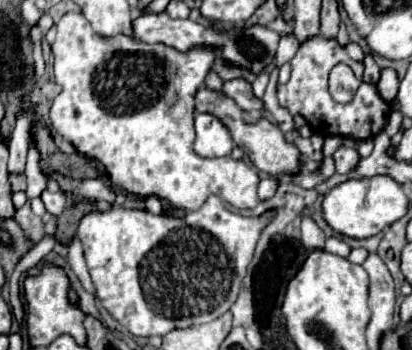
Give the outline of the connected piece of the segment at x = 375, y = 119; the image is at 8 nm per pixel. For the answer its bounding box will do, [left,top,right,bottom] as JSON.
[278,34,390,140]

